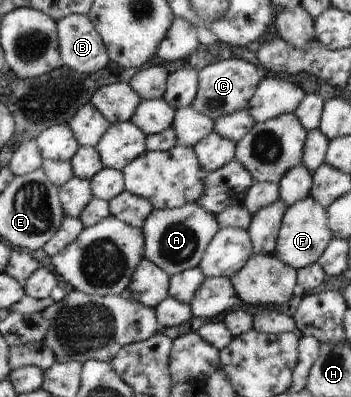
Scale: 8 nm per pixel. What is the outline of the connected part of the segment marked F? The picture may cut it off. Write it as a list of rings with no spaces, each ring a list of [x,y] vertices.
[[[309,195],[301,203],[287,207],[281,230],[278,232],[277,250],[274,255],[285,264],[291,265],[291,268],[309,267],[310,264],[318,262],[333,240],[334,233],[327,220],[327,209]]]

